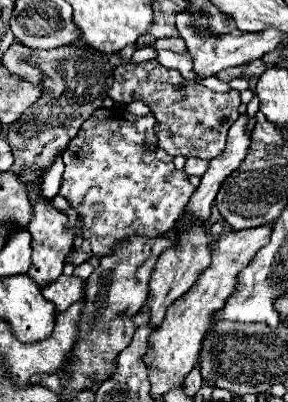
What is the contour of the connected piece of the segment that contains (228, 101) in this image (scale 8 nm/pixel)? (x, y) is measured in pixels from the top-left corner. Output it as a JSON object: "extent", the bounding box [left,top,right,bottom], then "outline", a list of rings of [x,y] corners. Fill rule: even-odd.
{"extent":[110,60,242,160],"outline":[[[158,60],[142,64],[122,64],[114,70],[114,86],[110,88],[110,98],[120,104],[130,104],[142,100],[150,106],[156,116],[158,144],[170,156],[196,156],[202,160],[216,158],[226,146],[226,134],[238,118],[238,108],[242,104],[240,92],[230,90],[226,94],[216,94],[198,82],[184,80],[178,70],[168,70],[160,66]]]}

